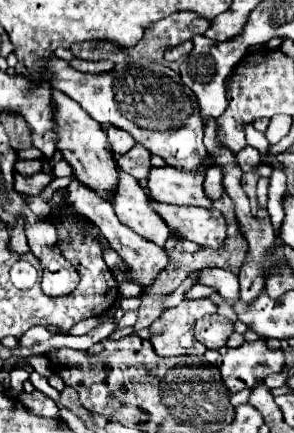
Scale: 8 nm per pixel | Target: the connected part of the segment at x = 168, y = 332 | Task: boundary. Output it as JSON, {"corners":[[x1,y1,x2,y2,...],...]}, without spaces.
{"corners":[[184,297,184,301,178,307,166,309,150,325,150,341,154,345,154,351,160,357,204,355,206,347,196,339,194,327,198,319,212,313,216,313,216,305,208,297]]}

